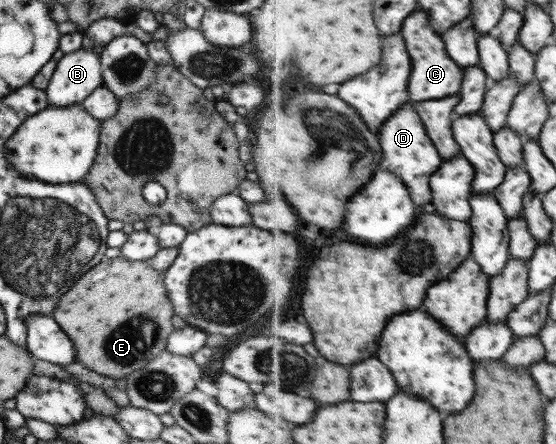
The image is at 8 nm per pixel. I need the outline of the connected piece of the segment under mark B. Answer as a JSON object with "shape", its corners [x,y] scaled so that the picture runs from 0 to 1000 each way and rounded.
{"shape":[[[142,108],[101,137],[79,207],[86,239],[140,234],[169,198],[183,191],[182,144],[174,110]]]}

